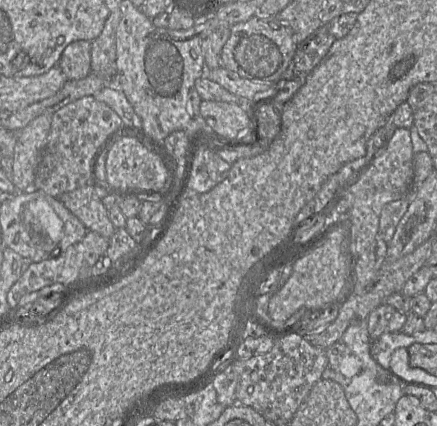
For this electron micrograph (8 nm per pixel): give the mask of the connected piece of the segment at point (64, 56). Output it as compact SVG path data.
M72 42L62 52L58 66L68 80L83 79L91 72L91 42Z

